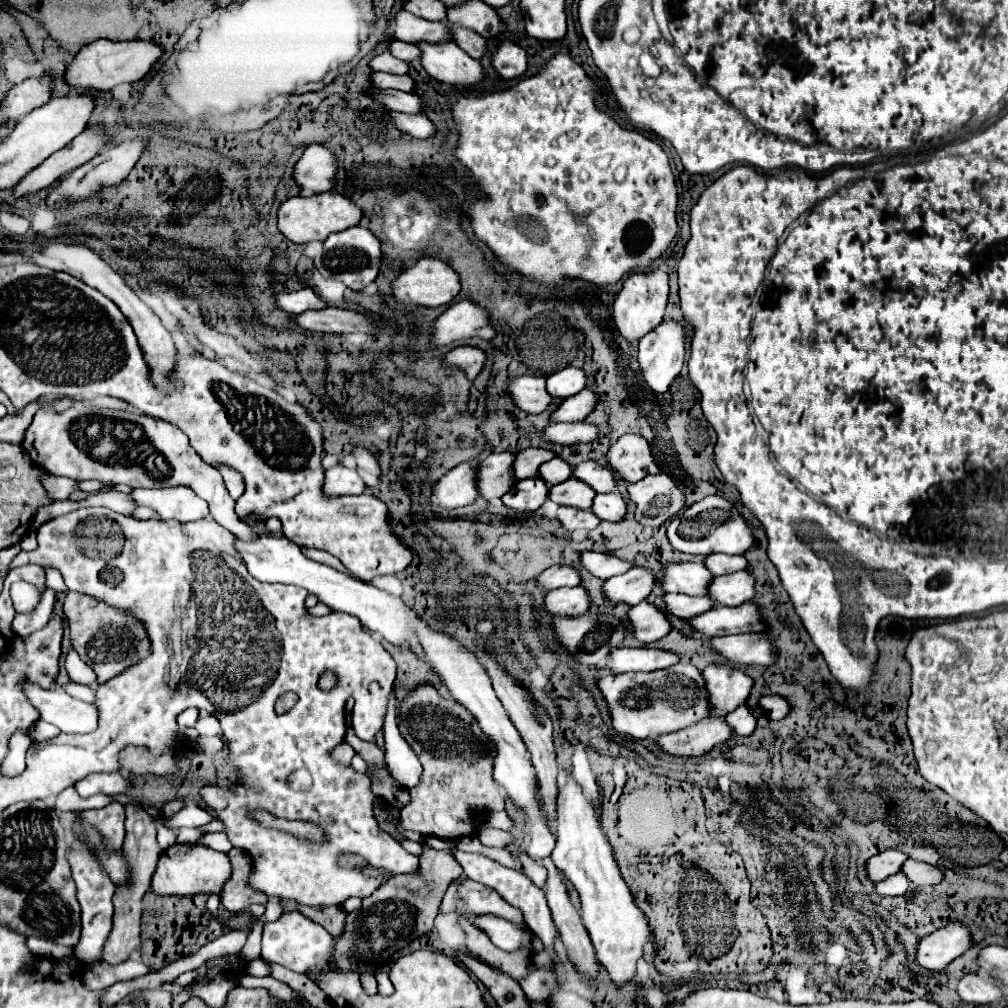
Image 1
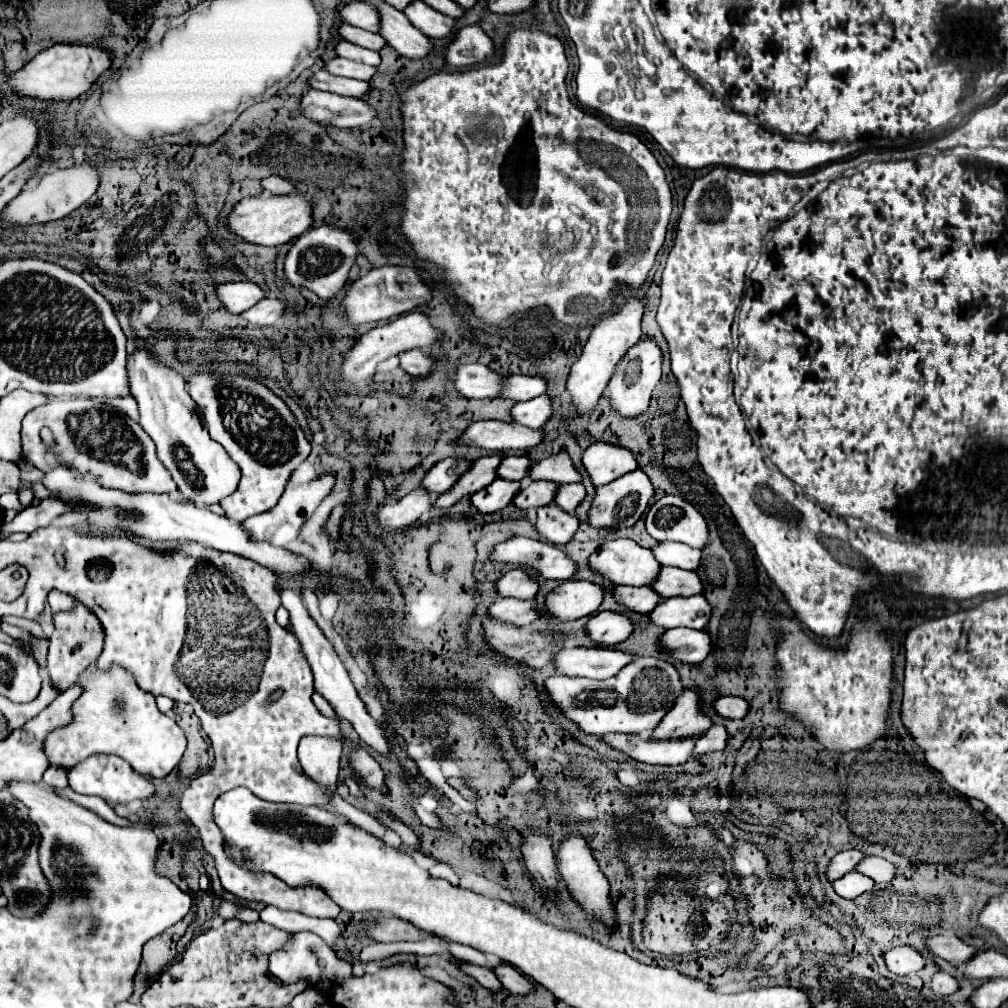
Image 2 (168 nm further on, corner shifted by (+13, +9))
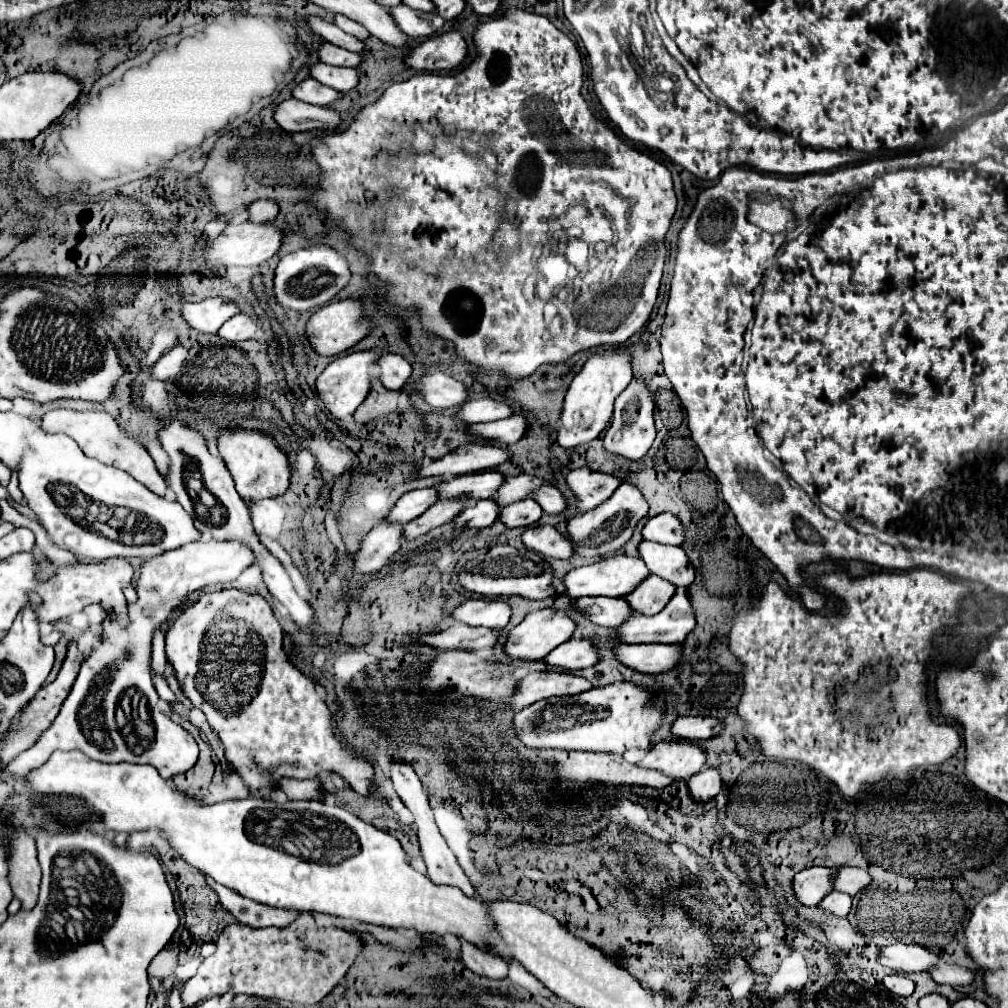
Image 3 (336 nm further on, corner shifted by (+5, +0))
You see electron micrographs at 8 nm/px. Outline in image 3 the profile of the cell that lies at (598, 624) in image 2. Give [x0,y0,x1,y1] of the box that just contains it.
[543,640,599,672]

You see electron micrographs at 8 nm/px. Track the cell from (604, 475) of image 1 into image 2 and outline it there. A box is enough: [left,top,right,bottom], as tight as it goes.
[529,453,583,483]

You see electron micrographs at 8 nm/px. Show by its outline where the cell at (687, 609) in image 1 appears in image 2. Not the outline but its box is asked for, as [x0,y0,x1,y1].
[615,587,663,615]

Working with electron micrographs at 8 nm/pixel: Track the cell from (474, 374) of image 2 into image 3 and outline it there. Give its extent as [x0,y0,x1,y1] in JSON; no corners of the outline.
[413,372,467,408]

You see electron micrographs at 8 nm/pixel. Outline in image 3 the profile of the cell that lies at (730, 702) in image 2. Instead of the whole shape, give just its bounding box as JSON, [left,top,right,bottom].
[671,716,721,740]

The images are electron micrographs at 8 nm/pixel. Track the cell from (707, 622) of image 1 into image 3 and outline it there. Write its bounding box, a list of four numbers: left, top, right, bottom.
[613,588,695,644]

